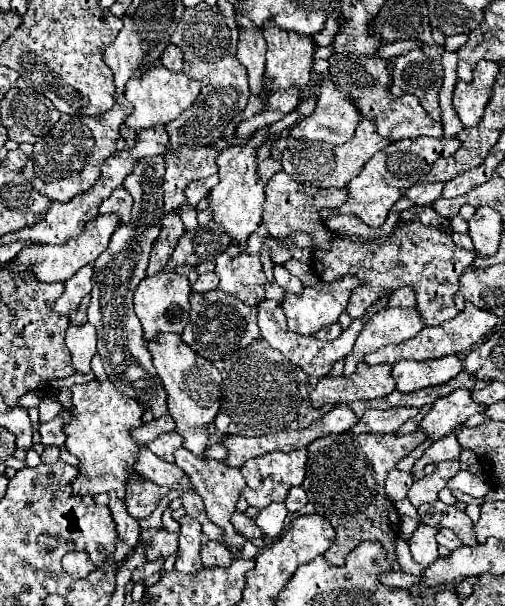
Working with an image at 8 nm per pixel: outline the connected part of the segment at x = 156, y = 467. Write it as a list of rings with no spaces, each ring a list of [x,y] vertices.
[[[147,446],[139,448],[139,454],[135,458],[135,470],[145,476],[147,480],[159,484],[159,486],[167,486],[169,490],[185,490],[191,488],[191,482],[187,480],[187,476],[183,476],[183,472],[177,468],[177,464],[169,464],[161,458],[157,458]]]

